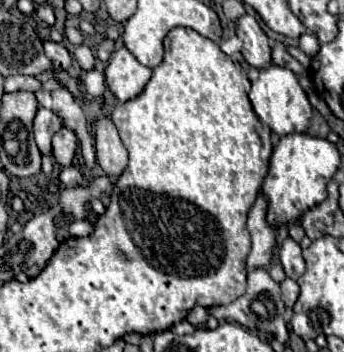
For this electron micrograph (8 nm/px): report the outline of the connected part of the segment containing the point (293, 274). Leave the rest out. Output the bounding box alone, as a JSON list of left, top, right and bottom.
[278,237,304,281]

